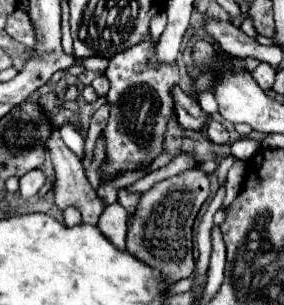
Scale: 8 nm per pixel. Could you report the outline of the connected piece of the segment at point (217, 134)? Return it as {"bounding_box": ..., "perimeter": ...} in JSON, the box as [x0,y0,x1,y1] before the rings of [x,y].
{"bounding_box":[206,120,228,144],"perimeter":[[[212,120],[208,124],[206,134],[208,134],[208,140],[214,142],[214,144],[228,144],[228,130],[220,122],[216,122],[216,120]]]}

